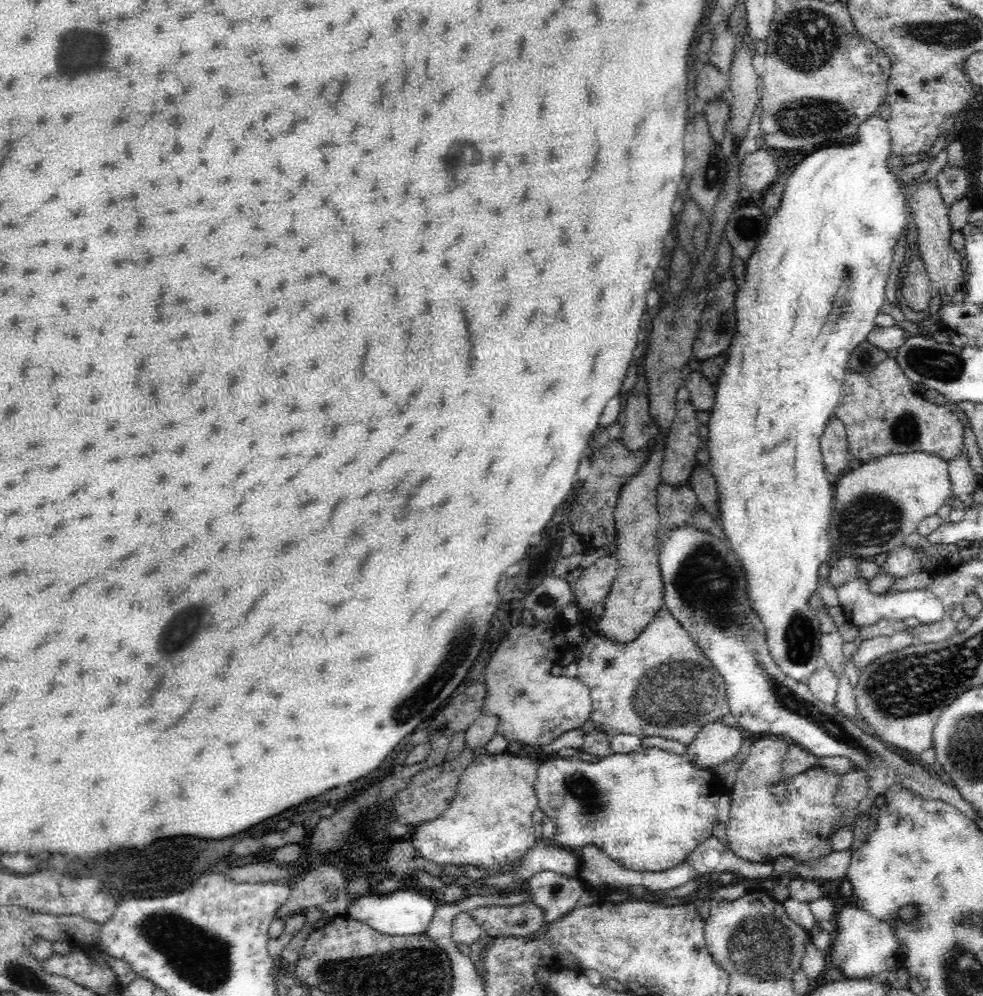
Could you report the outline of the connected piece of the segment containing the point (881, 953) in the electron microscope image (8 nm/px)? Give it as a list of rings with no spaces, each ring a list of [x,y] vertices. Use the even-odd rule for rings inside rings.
[[[842,906],[836,914],[834,926],[834,942],[828,950],[828,964],[830,968],[842,972],[846,980],[886,980],[886,972],[900,970],[900,940],[896,940],[896,932],[890,922],[878,920],[858,906]]]

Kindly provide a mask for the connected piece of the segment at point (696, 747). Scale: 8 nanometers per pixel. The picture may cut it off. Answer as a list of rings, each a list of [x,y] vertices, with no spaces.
[[[714,720],[698,732],[696,740],[688,744],[686,758],[696,766],[696,770],[714,772],[716,766],[730,762],[744,742],[746,736],[742,730],[730,728],[722,720]]]

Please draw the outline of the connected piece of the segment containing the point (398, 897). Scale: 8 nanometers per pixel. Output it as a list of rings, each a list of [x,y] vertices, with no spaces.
[[[396,890],[394,894],[386,894],[386,896],[374,894],[374,896],[354,898],[352,904],[348,904],[346,914],[372,926],[374,930],[386,936],[422,936],[434,918],[436,906],[438,906],[436,896],[424,896],[412,890]]]

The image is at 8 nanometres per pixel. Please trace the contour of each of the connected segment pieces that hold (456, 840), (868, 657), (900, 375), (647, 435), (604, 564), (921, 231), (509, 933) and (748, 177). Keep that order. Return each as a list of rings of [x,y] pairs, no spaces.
[[[482,754],[460,776],[456,794],[448,810],[430,822],[412,828],[408,836],[414,848],[430,862],[442,868],[470,864],[482,870],[496,870],[518,862],[530,848],[536,846],[532,828],[532,812],[538,810],[538,796],[534,782],[538,776],[538,762],[524,754]]]
[[[906,630],[906,632],[900,632],[896,636],[880,636],[880,638],[872,638],[872,640],[864,640],[860,646],[858,646],[858,652],[854,654],[852,662],[854,662],[854,668],[858,668],[860,672],[876,658],[884,656],[884,654],[890,654],[890,652],[896,652],[896,650],[902,650],[902,648],[908,648],[916,642],[916,636],[914,636],[914,630]]]
[[[886,358],[866,374],[848,368],[834,416],[846,424],[850,458],[864,464],[882,456],[906,452],[930,452],[948,462],[958,458],[966,448],[964,426],[958,412],[928,402],[922,390],[904,374],[896,358]]]
[[[642,388],[640,396],[636,396],[636,392],[630,394],[622,414],[622,424],[622,434],[618,440],[622,440],[628,450],[646,450],[658,436],[658,424],[650,416],[648,388]]]
[[[614,554],[604,556],[596,560],[594,564],[588,564],[576,580],[572,580],[572,592],[574,602],[580,606],[580,610],[590,610],[596,604],[604,604],[604,598],[610,594],[612,584],[618,576],[620,564]]]
[[[924,174],[918,180],[916,192],[906,198],[908,202],[908,212],[914,216],[916,226],[918,226],[918,250],[920,250],[920,260],[926,264],[928,278],[930,278],[930,288],[934,296],[940,296],[942,300],[948,300],[948,296],[956,296],[964,288],[964,270],[962,270],[962,256],[956,252],[952,246],[952,228],[950,228],[950,218],[948,218],[948,206],[942,200],[938,184],[930,184],[928,176]]]
[[[532,902],[518,906],[478,906],[470,916],[482,926],[490,938],[530,938],[546,924],[544,908]]]
[[[758,150],[758,152],[746,154],[742,158],[742,168],[740,168],[740,188],[738,188],[740,200],[752,198],[754,192],[762,192],[770,188],[776,176],[778,176],[776,162],[770,152]]]

